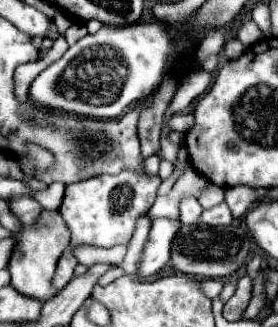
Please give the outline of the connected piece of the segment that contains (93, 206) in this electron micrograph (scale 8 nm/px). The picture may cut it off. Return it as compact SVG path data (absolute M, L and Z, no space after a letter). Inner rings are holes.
M120 172L114 176L102 174L98 178L68 184L58 210L66 220L68 228L72 230L70 248L76 246L112 248L116 244L128 244L134 234L136 218L152 208L160 182L162 180L158 176L150 178L134 172Z

